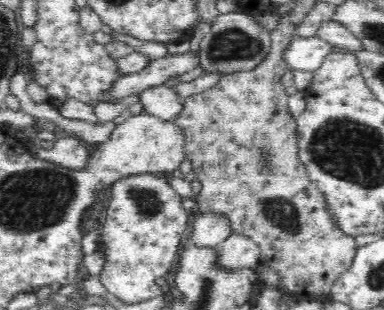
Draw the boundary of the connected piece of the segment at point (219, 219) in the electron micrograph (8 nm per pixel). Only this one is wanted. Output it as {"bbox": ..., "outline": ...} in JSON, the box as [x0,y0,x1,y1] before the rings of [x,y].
{"bbox":[191,209,232,245],"outline":[[[215,209],[193,212],[191,240],[201,245],[221,245],[232,231],[229,215]]]}

